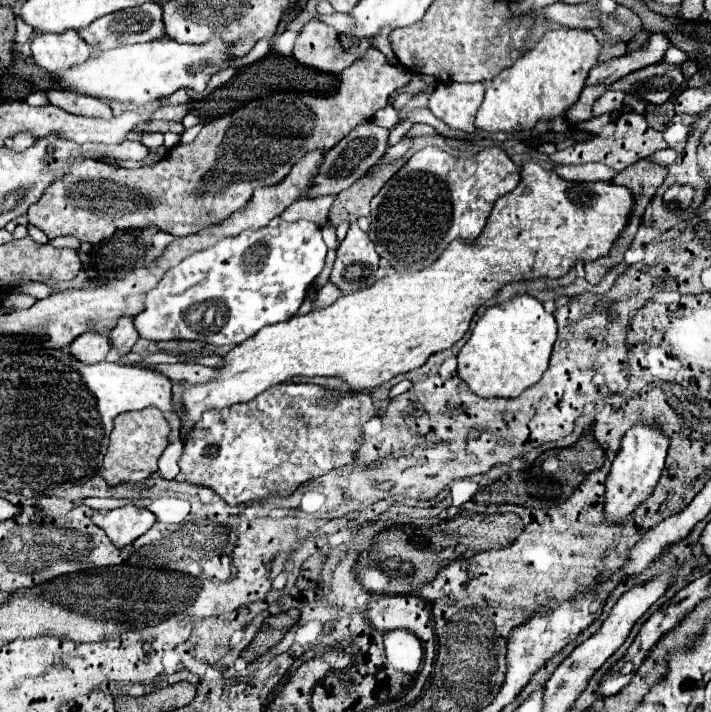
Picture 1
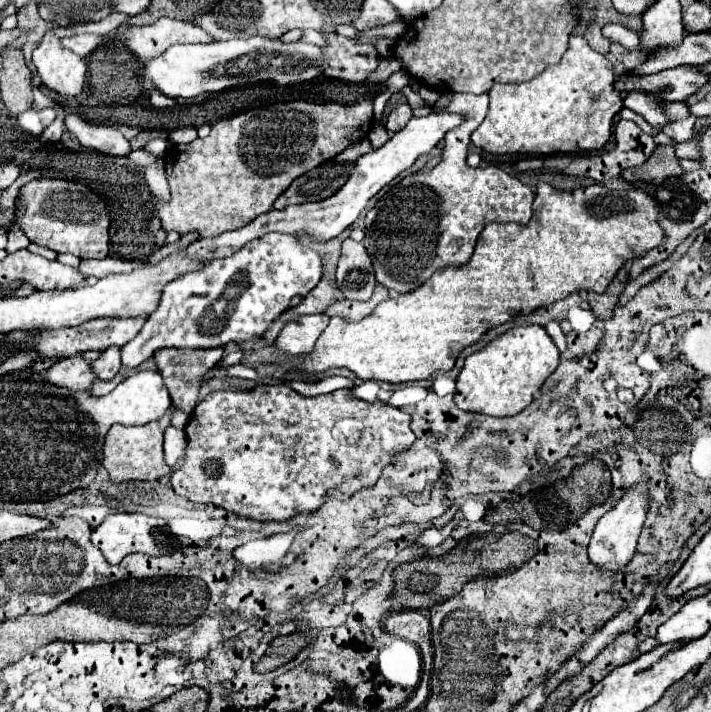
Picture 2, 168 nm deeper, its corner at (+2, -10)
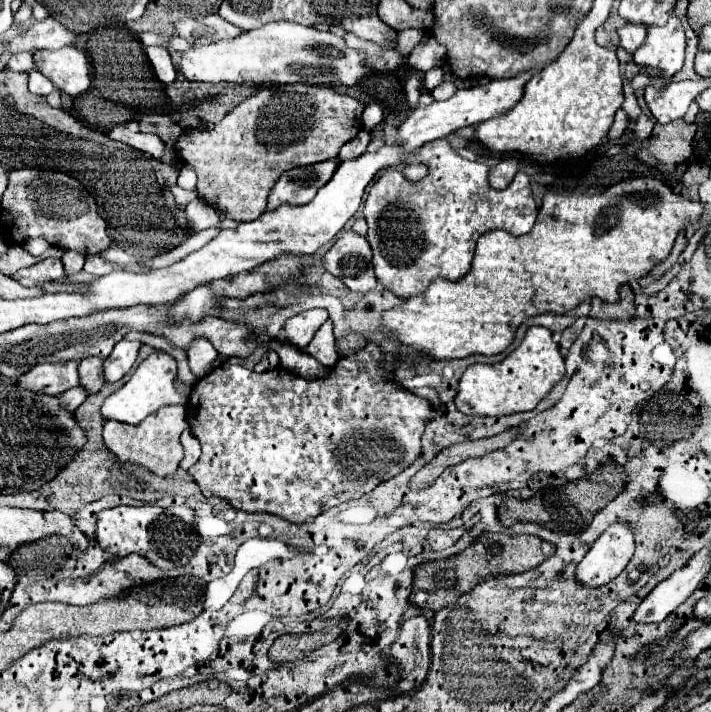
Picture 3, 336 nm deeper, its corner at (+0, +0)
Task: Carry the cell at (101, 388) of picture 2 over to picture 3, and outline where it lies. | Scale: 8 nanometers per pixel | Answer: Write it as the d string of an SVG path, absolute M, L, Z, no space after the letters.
M76 386L76 388L60 394L58 400L60 400L60 404L64 404L64 410L66 410L66 412L74 412L74 410L86 400L86 396L88 396L88 394L84 392L84 388Z

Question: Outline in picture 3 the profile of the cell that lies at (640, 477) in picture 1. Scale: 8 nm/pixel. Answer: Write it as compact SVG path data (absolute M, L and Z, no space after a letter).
M628 524L610 526L576 566L576 582L586 588L600 588L614 580L634 554L634 534Z

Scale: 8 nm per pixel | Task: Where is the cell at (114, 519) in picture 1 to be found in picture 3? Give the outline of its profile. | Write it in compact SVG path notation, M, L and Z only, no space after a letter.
M116 506L102 510L96 520L96 542L102 550L128 556L138 554L150 564L162 570L172 570L176 566L186 566L194 556L200 536L194 522L194 510L188 506L176 508L156 508L156 506Z

